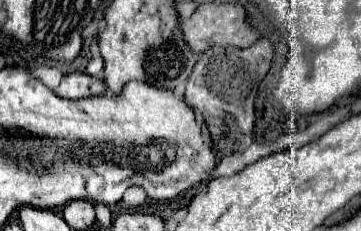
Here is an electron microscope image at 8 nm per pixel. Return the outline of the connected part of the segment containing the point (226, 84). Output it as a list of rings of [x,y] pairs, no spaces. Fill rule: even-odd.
[[[267,38],[257,40],[249,48],[237,46],[213,46],[209,48],[201,60],[195,64],[193,74],[187,82],[185,100],[193,110],[199,110],[215,148],[219,150],[219,158],[229,156],[233,152],[245,150],[253,142],[253,122],[255,122],[255,94],[257,84],[265,78],[271,60],[273,60],[273,42]],[[255,74],[255,82],[253,82]]]

